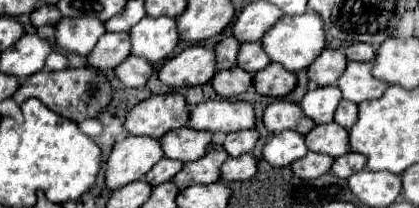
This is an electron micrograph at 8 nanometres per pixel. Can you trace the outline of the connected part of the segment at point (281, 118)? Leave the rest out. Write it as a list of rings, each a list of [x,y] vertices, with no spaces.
[[[274,101],[264,111],[264,125],[270,133],[280,133],[286,129],[300,131],[306,135],[314,125],[310,119],[306,119],[304,111],[300,111],[298,103],[290,101]]]

